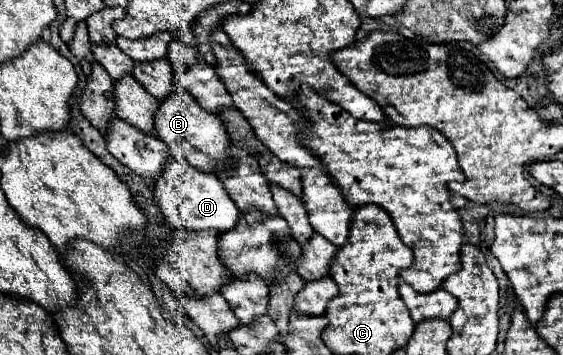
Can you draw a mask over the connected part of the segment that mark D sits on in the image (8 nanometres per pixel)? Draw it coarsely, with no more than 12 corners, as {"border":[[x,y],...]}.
{"border":[[170,158],[152,194],[166,222],[234,228],[220,178]]}

